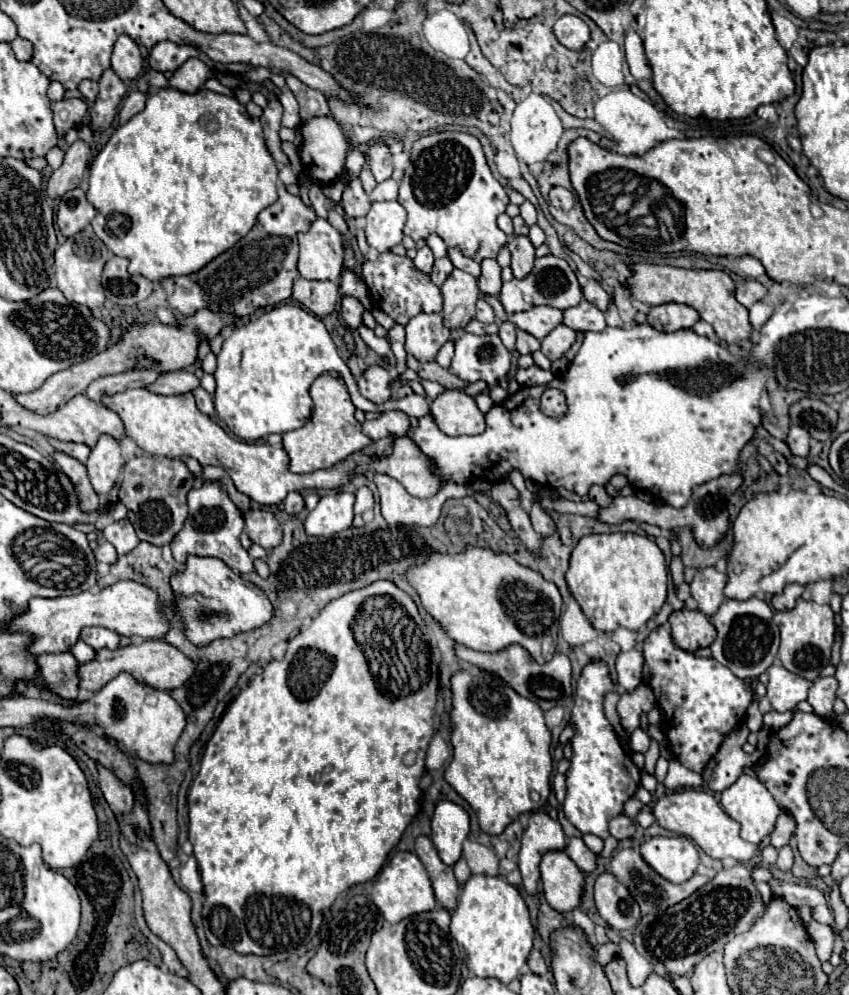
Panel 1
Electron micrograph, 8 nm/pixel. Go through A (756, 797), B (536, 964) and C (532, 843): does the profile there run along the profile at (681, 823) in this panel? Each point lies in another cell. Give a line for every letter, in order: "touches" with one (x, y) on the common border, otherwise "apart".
A: touches (737, 822)
B: apart
C: apart

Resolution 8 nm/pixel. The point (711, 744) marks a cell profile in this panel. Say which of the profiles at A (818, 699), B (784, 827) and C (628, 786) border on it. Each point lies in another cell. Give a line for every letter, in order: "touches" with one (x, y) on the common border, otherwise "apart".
A: apart
B: apart
C: apart

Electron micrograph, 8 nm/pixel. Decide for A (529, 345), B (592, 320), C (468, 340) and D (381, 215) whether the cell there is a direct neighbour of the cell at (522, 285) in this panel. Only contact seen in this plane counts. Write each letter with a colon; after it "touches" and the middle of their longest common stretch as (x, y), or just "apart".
A: apart
B: touches (574, 304)
C: apart
D: apart

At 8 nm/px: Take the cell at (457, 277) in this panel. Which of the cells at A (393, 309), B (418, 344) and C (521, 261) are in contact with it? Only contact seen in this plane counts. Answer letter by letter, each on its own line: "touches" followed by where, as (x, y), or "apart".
A: touches (442, 299)
B: touches (443, 320)
C: apart

